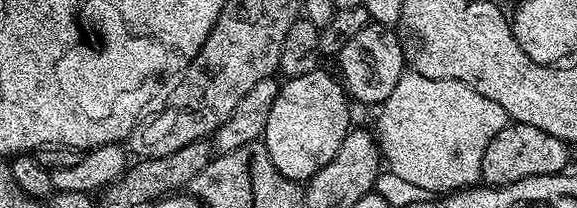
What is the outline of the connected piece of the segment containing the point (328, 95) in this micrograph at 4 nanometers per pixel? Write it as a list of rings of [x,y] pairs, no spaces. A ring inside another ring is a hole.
[[[316,69],[303,76],[288,78],[280,86],[277,101],[273,101],[261,141],[266,145],[273,165],[285,177],[296,181],[314,177],[333,161],[333,153],[341,149],[341,141],[345,141],[352,126],[351,111],[347,108],[349,96],[342,82],[332,75]]]

